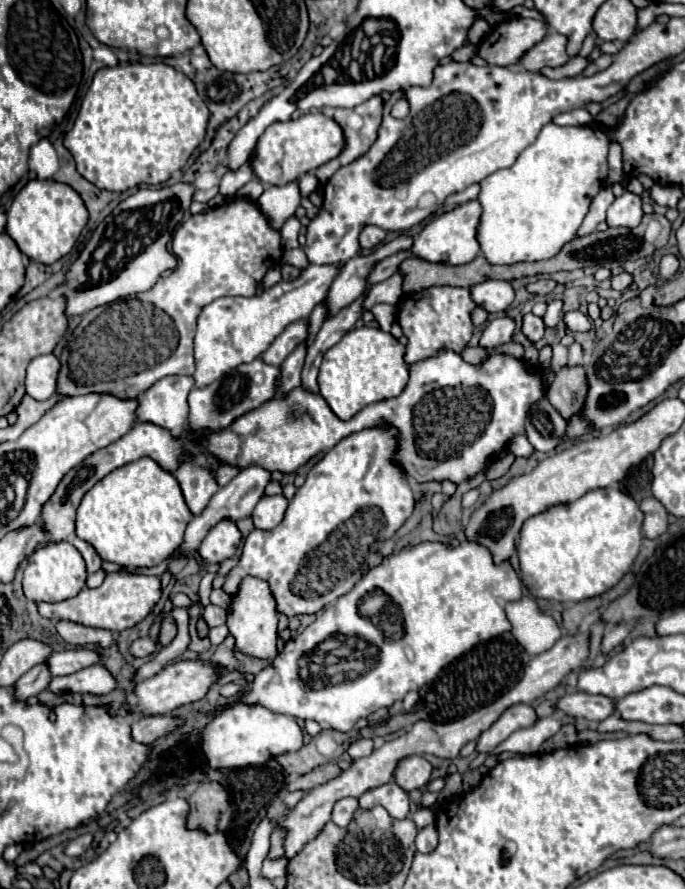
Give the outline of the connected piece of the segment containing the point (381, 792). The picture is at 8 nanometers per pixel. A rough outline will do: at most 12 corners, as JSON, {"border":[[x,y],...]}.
{"border":[[394,782],[362,794],[360,808],[380,804],[394,818],[410,814],[408,792]]}

